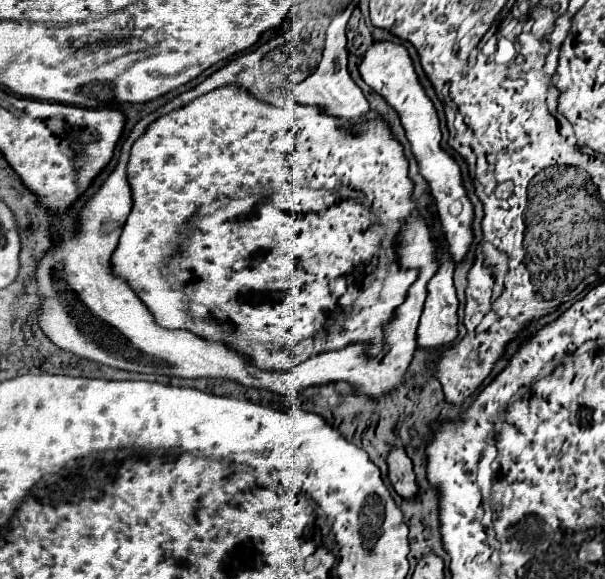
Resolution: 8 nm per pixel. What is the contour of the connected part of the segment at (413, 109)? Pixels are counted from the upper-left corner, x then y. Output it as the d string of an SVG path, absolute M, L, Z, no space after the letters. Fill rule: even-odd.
M375 41L365 51L361 65L359 65L359 73L361 73L363 81L373 91L383 95L385 101L397 109L401 123L407 131L407 139L411 141L413 153L419 161L421 175L429 181L431 193L437 199L437 213L439 213L439 221L441 221L441 231L449 243L449 253L455 259L455 263L463 263L465 255L473 243L473 237L475 237L473 227L471 227L473 217L475 217L475 209L467 197L467 189L463 187L459 163L453 159L451 153L447 153L441 147L443 135L441 135L441 127L439 127L437 109L435 109L433 101L427 97L423 85L419 83L419 77L415 73L415 67L413 67L413 61L411 61L407 49L399 43Z

